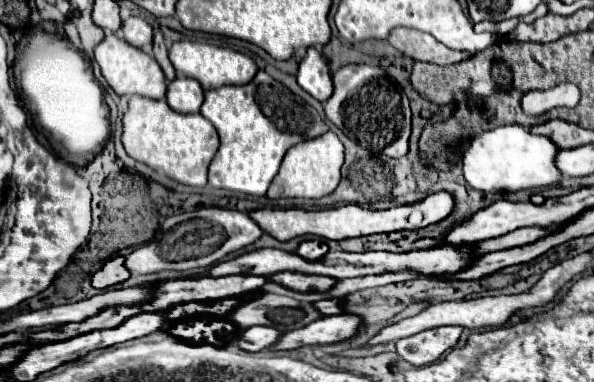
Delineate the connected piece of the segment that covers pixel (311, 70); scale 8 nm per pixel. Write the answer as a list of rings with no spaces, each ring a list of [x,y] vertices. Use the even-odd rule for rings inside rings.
[[[315,47],[307,49],[305,57],[299,63],[299,73],[297,73],[297,83],[315,99],[327,101],[333,91],[331,83],[331,71],[329,71],[329,61],[323,53],[319,53]]]

